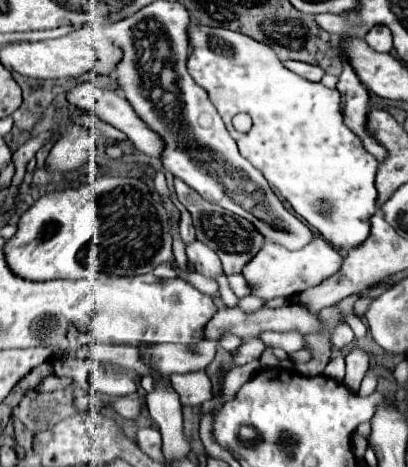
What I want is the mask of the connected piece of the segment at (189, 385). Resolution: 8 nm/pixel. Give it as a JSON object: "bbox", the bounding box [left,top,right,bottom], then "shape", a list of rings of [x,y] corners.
{"bbox":[170,371,212,407],"shape":[[[198,371],[198,373],[174,373],[170,375],[170,383],[174,387],[174,391],[180,395],[182,405],[190,405],[190,407],[198,407],[204,401],[212,399],[212,383],[208,379],[206,373]]]}

